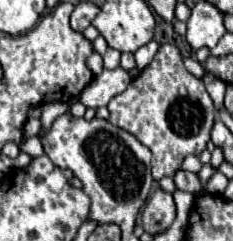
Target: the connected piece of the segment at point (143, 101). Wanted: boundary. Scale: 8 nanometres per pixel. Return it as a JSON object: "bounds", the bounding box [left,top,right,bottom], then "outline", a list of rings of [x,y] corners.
{"bounds":[106,44,216,180],"outline":[[[162,44],[158,54],[154,56],[154,60],[130,82],[130,86],[122,94],[114,96],[106,108],[110,112],[110,116],[108,116],[110,124],[134,134],[144,146],[150,148],[154,180],[162,180],[164,176],[174,176],[174,172],[180,168],[182,160],[188,154],[198,156],[202,150],[206,150],[206,144],[210,140],[210,130],[216,120],[216,106],[212,104],[210,94],[206,92],[202,80],[192,76],[184,68],[182,56],[174,44]]]}

